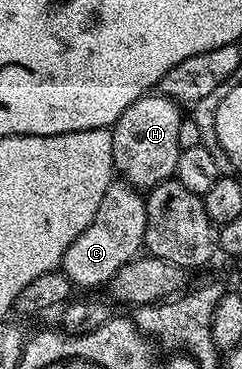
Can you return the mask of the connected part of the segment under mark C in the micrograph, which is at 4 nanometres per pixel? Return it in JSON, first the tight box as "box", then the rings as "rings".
{"box":[61,180,146,287],"rings":[[[115,180],[108,192],[104,192],[104,200],[100,200],[100,208],[96,208],[92,224],[88,224],[88,228],[68,246],[68,252],[64,252],[61,269],[75,287],[103,287],[124,264],[139,257],[145,240],[146,199],[143,191],[125,180]]]}

